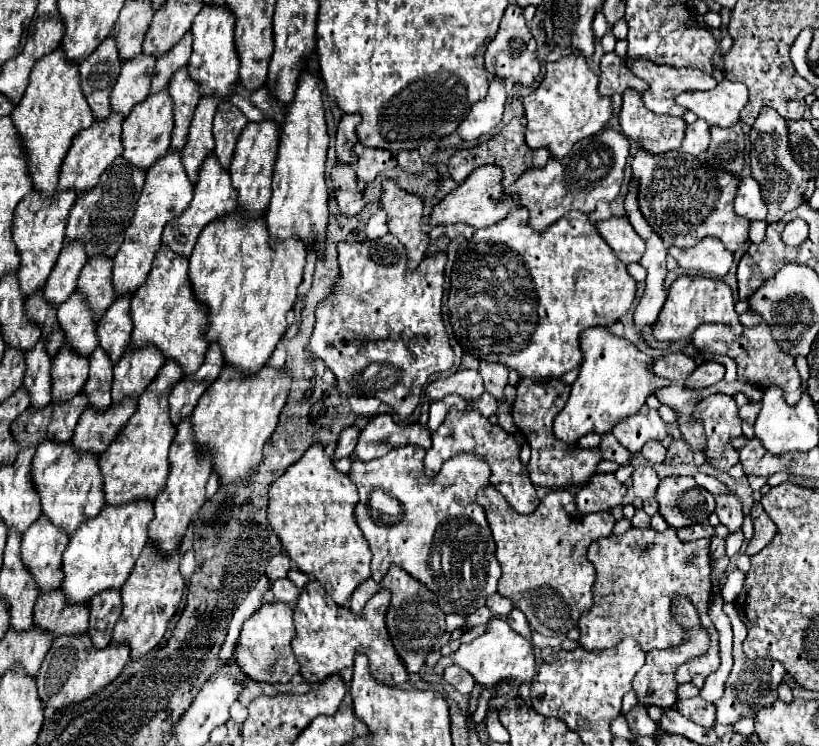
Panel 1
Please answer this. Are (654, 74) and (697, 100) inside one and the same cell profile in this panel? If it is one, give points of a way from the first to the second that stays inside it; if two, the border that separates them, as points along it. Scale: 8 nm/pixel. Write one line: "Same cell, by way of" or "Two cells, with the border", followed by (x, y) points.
Two cells, with the border (688, 110), (675, 101), (681, 93), (696, 90), (710, 91), (718, 83)

